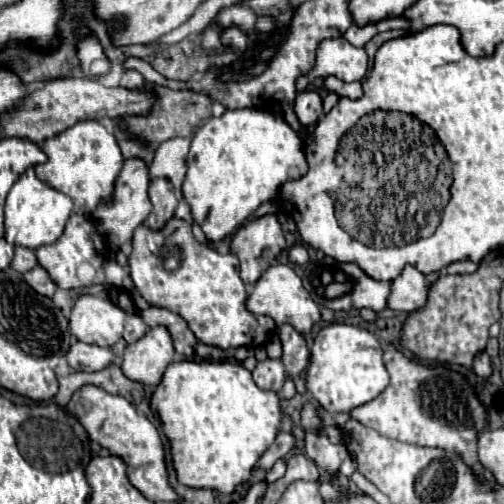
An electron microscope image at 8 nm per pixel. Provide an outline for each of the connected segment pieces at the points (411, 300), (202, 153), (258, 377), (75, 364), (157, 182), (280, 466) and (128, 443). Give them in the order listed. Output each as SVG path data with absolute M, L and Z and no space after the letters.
M406 266L402 274L392 282L392 294L388 308L398 312L414 312L426 304L428 284L426 276L414 266Z
M256 108L226 110L218 118L210 118L192 138L188 154L188 172L182 184L182 194L192 210L192 218L204 230L206 238L216 242L236 232L254 210L278 196L284 182L298 180L308 172L308 162L304 154L304 144L298 132L294 132L282 116L274 116Z
M268 358L264 362L258 362L258 366L254 368L252 376L254 376L254 382L256 382L258 388L280 392L282 384L286 380L286 370L284 370L282 360Z
M74 342L68 350L68 364L80 372L98 372L114 362L114 352L96 344Z
M154 178L150 184L150 200L154 208L146 218L146 226L160 230L174 216L174 210L178 206L178 200L172 192L172 182L168 178Z
M282 458L282 460L278 460L278 462L272 466L272 470L266 474L266 482L268 482L268 484L270 484L270 482L276 482L278 478L284 476L284 472L286 472L286 460Z
M86 384L74 392L74 396L70 398L66 408L86 428L90 440L98 442L112 456L118 456L124 460L124 464L128 466L130 482L148 500L178 502L178 494L168 484L168 474L166 474L166 464L164 464L164 448L162 448L162 440L158 436L158 430L126 398L122 398L118 394L110 394L104 388Z

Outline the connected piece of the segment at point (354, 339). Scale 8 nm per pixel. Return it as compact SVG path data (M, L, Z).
M330 324L318 332L318 336L314 338L314 346L310 350L310 366L306 368L306 390L326 412L332 414L350 412L374 400L386 386L388 386L388 370L382 362L382 346L372 332L350 324Z

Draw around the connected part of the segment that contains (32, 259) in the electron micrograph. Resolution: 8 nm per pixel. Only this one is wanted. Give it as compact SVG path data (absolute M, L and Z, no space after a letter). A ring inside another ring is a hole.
M16 246L16 248L14 248L12 268L14 268L16 272L28 272L28 270L32 270L36 264L38 264L38 258L36 258L36 252L34 252L34 250L22 248L22 246Z

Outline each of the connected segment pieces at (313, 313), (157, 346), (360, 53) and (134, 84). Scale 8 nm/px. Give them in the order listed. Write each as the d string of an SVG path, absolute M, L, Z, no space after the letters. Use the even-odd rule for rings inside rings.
M276 264L276 266L270 266L262 278L256 282L252 294L248 296L248 302L246 302L248 310L252 314L264 314L264 316L270 316L274 318L274 322L280 326L284 322L292 324L294 328L298 328L298 332L306 334L312 330L312 326L320 320L320 308L318 304L314 304L314 300L310 300L310 294L306 292L306 288L302 286L302 280L300 276L286 264Z
M154 326L138 342L126 346L122 372L130 380L156 386L172 358L174 346L170 332L162 326Z
M344 38L324 40L316 52L316 66L296 80L298 93L304 91L308 84L317 77L336 76L344 82L362 80L368 70L368 56L364 48L352 46Z
M126 70L122 76L122 86L124 88L140 88L140 86L144 86L144 78L136 70Z

